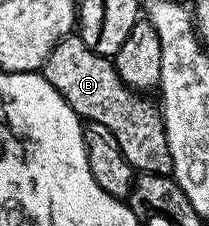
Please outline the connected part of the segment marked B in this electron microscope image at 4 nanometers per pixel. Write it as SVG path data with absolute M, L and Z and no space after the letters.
M73 33L46 57L42 74L81 120L106 125L106 129L114 133L118 149L122 149L133 169L145 175L172 174L170 145L161 108L153 100L152 104L147 94L127 87L122 77L118 77L115 62L109 56L94 53L81 41L79 34Z

